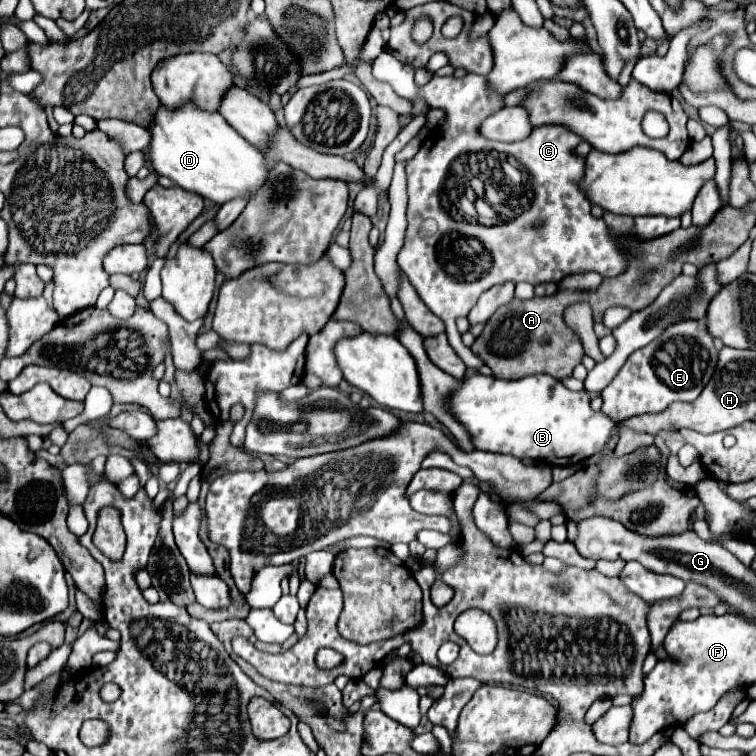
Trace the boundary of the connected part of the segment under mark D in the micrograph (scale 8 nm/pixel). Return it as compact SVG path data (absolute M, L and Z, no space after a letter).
M193 102L175 110L159 106L147 130L151 132L147 154L151 168L215 204L225 204L237 196L245 196L245 192L253 196L265 184L269 172L267 160L217 112L205 112Z

